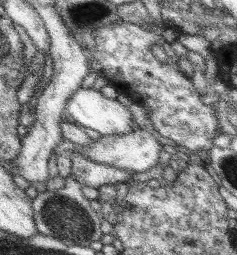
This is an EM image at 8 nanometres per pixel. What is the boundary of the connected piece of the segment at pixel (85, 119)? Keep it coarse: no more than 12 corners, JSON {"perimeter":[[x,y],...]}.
{"perimeter":[[83,88],[65,113],[101,136],[137,130],[129,109]]}

